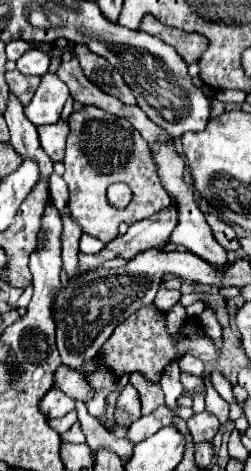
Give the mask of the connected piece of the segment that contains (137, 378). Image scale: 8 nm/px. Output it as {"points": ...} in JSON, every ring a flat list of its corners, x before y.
{"points":[[131,373,131,375,129,375,129,383,139,391,141,405,143,405,143,415,151,415,157,407,165,405,161,387,149,383,141,373]]}

